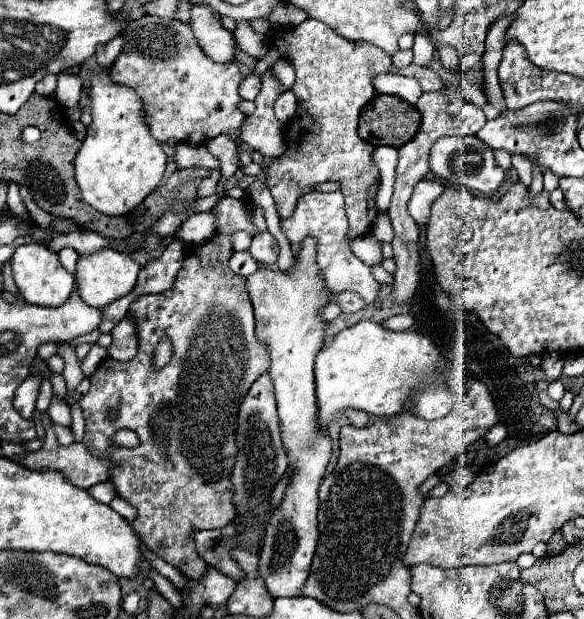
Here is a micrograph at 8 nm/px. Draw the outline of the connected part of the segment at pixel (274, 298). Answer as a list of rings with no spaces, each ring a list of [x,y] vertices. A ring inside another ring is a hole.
[[[305,237],[301,243],[301,251],[295,255],[295,265],[291,271],[273,271],[273,269],[259,269],[253,275],[247,277],[247,289],[251,295],[251,303],[255,309],[255,333],[261,343],[267,345],[271,367],[269,375],[273,379],[275,397],[277,397],[277,409],[283,429],[283,445],[287,451],[287,457],[291,461],[291,477],[289,485],[285,489],[285,495],[279,503],[279,507],[269,517],[267,529],[265,529],[265,541],[261,549],[261,561],[259,561],[259,573],[267,583],[267,589],[273,597],[299,597],[301,587],[307,581],[309,565],[317,547],[317,489],[321,485],[321,479],[325,475],[325,467],[331,459],[331,437],[327,431],[319,427],[317,417],[317,395],[315,395],[315,355],[325,345],[325,333],[327,333],[327,321],[321,317],[321,309],[329,303],[329,289],[321,277],[319,265],[317,265],[317,241],[313,237]]]

